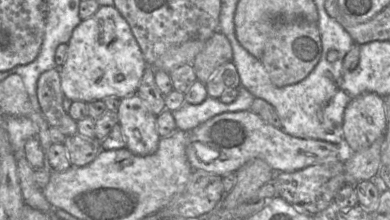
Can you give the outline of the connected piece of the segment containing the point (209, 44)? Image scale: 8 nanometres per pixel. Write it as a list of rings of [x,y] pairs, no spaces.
[[[216,31],[205,42],[203,50],[192,63],[197,80],[206,85],[216,70],[232,62],[232,58],[233,52],[229,40],[223,33]]]

